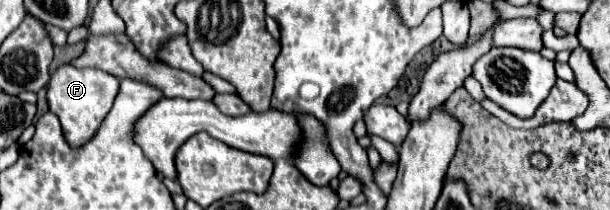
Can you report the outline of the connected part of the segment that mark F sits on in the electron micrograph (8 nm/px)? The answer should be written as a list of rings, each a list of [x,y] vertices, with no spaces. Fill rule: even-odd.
[[[63,64],[51,74],[51,80],[47,84],[47,104],[49,110],[59,118],[63,134],[73,148],[83,146],[97,132],[101,120],[111,110],[117,90],[119,90],[119,80],[95,68],[75,68],[71,64]]]

